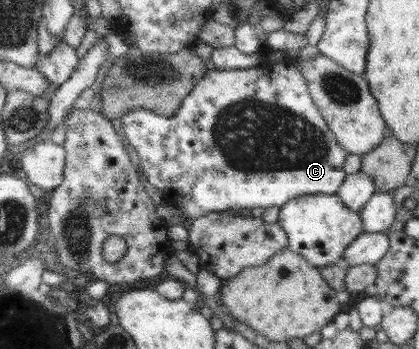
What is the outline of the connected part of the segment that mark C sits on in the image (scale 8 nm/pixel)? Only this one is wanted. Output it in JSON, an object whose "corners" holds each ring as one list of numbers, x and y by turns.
{"corners":[[284,58,282,62,271,64,265,68,251,67,248,69,217,70,207,71,205,76,195,84,193,90,187,94,177,112,167,117,166,115,155,114,152,110,131,109,121,117,120,128,125,132,127,142,137,152,141,159,141,169,151,186,163,193,163,198,169,205,173,205,183,211,183,218,186,222,202,217,209,212,232,212,238,214,239,209,255,209,261,207,283,207,293,198,304,195,335,194,341,187,347,174,344,172,348,151,339,145,335,136,331,133,323,115,319,112,317,105,311,98,307,89,307,79,299,71,296,60]]}

